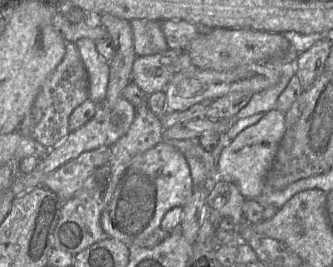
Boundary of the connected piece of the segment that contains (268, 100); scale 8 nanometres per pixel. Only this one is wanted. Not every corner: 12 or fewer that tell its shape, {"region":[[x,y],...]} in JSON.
{"region":[[296,61],[286,66],[280,82],[251,95],[236,120],[277,108],[279,95],[296,72]]}

